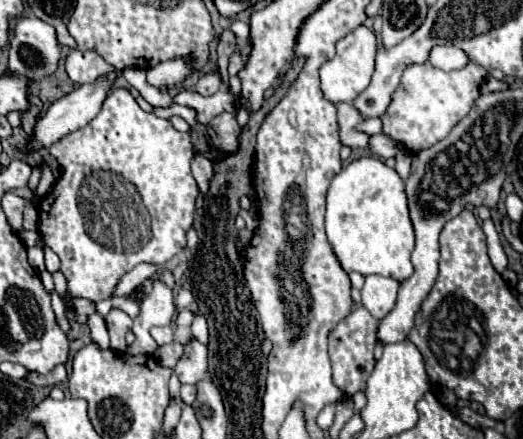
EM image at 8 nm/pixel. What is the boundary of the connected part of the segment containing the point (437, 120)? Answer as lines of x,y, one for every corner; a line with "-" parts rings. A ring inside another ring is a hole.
431,62
409,66
401,78
399,88
393,94
387,112
381,118
383,134
403,142
405,148
411,152
419,152
437,144
473,108
479,96
479,86
485,82
487,74
489,72
483,66
473,62
469,62
461,70
451,70
451,72
439,70
431,66

